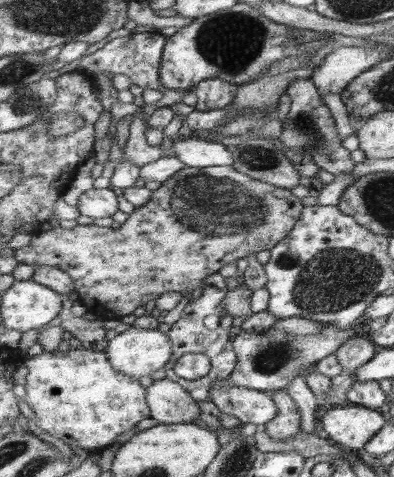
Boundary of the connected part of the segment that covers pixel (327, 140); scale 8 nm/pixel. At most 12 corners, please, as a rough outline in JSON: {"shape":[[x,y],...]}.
{"shape":[[293,80],[280,135],[295,164],[311,155],[335,176],[351,151],[312,80]]}

